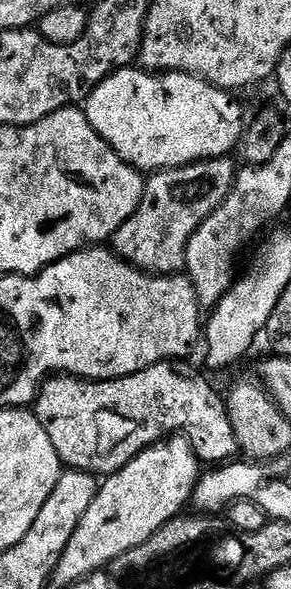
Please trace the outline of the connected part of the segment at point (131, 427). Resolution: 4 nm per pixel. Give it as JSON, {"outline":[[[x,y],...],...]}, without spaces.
{"outline":[[[179,359],[162,361],[145,371],[137,371],[115,381],[85,381],[81,377],[52,375],[43,382],[33,412],[39,418],[41,427],[45,427],[53,447],[57,447],[57,455],[63,460],[64,466],[71,471],[96,475],[116,473],[141,451],[172,435],[186,437],[195,448],[200,462],[230,462],[240,452],[240,448],[224,394],[219,394],[193,366],[187,364],[191,363]]]}

